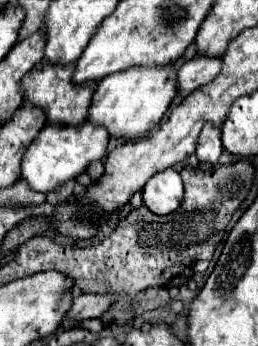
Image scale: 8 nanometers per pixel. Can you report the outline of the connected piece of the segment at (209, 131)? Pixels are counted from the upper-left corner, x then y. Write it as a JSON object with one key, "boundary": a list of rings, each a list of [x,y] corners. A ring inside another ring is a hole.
{"boundary":[[[205,124],[197,142],[197,150],[195,156],[199,162],[209,162],[209,164],[217,164],[219,156],[221,156],[223,148],[221,148],[221,128],[215,128],[213,124]]]}

